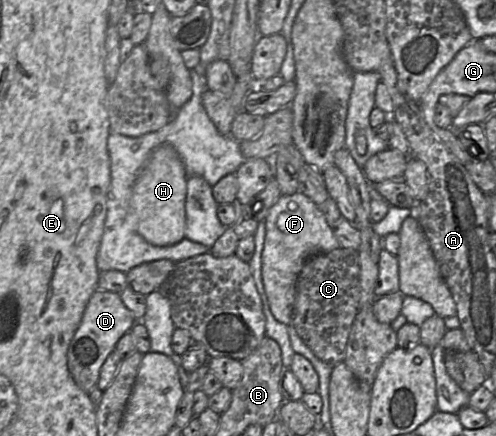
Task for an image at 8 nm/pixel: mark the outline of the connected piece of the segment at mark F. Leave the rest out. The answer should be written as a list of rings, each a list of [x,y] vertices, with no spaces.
[[[301,192],[281,195],[270,208],[265,220],[265,239],[261,255],[261,277],[273,317],[292,325],[295,287],[306,259],[315,253],[340,247],[318,206]]]

